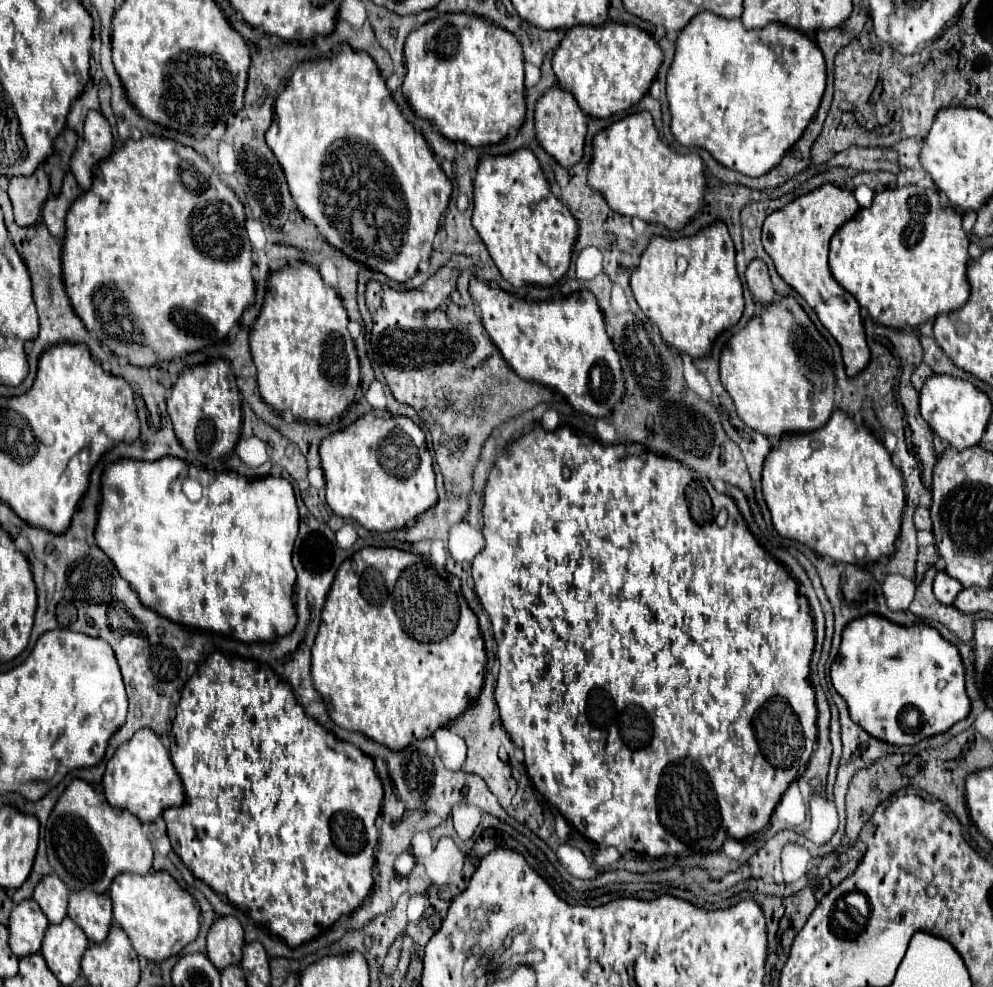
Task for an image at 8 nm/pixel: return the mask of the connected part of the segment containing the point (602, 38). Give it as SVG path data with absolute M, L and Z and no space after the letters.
M606 22L604 26L574 26L554 54L554 72L564 90L574 94L580 108L592 118L608 118L632 108L644 94L664 60L660 46L638 26Z

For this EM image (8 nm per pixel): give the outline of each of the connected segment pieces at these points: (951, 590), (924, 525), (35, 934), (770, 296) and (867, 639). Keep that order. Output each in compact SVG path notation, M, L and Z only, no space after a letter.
M938 572L936 580L934 580L934 594L942 604L952 604L954 598L958 596L958 592L962 590L962 584L954 578L950 578L946 572Z
M918 506L918 510L914 512L914 526L916 530L932 530L932 520L930 520L930 510L924 506Z
M22 900L10 914L10 948L18 958L40 952L48 920L34 900Z
M754 260L752 264L748 264L746 284L748 284L748 290L752 292L754 300L756 300L760 306L768 306L768 304L774 302L776 292L774 292L774 288L772 288L768 268L766 268L766 264L764 264L762 260Z
M878 614L856 618L846 626L838 658L830 668L836 692L846 700L850 718L870 736L888 744L918 744L920 740L944 734L970 712L970 698L964 684L964 662L954 644L944 640L932 626L898 626Z

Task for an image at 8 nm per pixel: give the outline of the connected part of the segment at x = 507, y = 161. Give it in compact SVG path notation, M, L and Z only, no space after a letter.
M520 148L508 156L482 156L474 178L472 224L484 240L500 274L516 288L524 284L552 286L570 266L578 222L550 192L536 156Z

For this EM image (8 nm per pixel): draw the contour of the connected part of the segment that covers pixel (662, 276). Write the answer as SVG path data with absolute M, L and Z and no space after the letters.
M722 222L712 224L690 240L654 236L630 278L630 286L640 310L660 328L662 340L690 358L710 354L714 340L726 328L734 326L744 312L734 244Z

